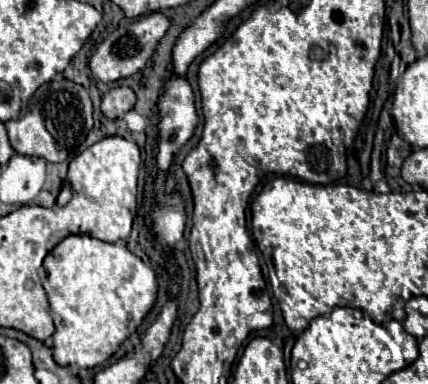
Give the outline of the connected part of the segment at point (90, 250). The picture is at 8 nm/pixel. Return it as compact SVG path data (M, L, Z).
M86 234L68 236L44 258L44 270L48 274L46 292L56 324L56 332L52 336L52 352L60 366L76 364L80 368L94 368L100 362L106 362L120 348L120 344L138 330L142 320L156 304L158 282L154 270L118 242L102 242Z

